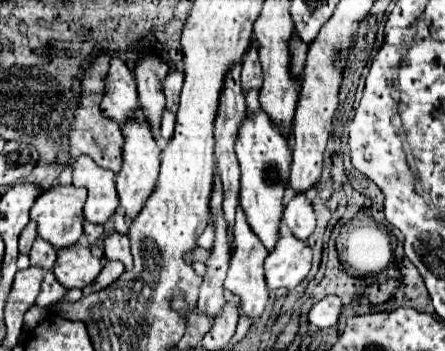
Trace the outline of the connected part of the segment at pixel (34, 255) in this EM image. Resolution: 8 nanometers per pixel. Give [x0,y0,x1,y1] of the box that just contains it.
[30,237,56,269]

